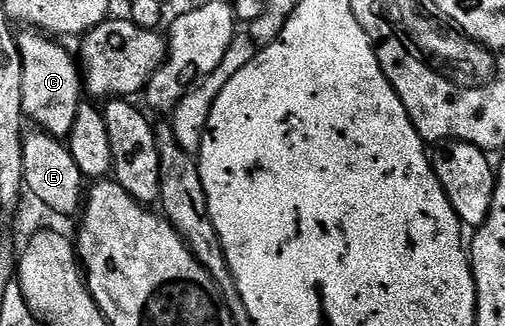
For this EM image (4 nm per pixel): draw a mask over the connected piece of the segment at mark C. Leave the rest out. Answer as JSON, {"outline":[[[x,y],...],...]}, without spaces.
{"outline":[[[33,27],[17,34],[20,55],[23,59],[23,109],[22,115],[31,126],[59,139],[69,138],[72,119],[84,97],[84,86],[79,62],[61,45],[61,40]]]}

